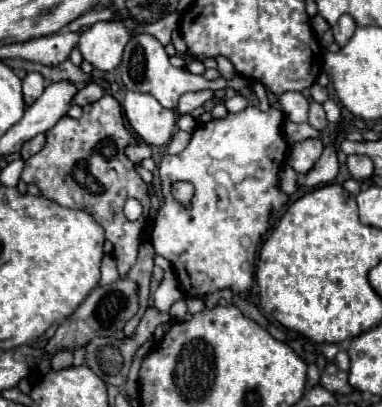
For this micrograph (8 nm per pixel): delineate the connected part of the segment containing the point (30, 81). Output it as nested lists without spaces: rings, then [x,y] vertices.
[[[29,72],[23,80],[23,98],[25,98],[25,104],[31,106],[45,90],[45,78],[37,72]]]

